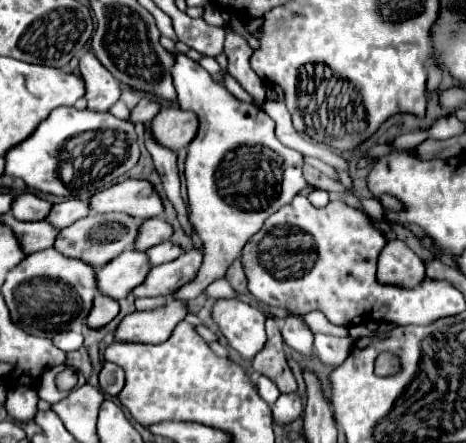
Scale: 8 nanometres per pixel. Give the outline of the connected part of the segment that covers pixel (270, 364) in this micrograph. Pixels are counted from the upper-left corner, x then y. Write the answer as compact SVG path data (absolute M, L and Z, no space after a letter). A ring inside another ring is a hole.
M267 319L265 329L267 329L267 343L261 349L261 353L257 353L253 357L253 361L251 361L253 369L257 373L269 377L279 387L281 393L295 391L297 383L295 383L293 371L291 371L287 357L285 357L283 335L281 335L281 331L273 319Z

